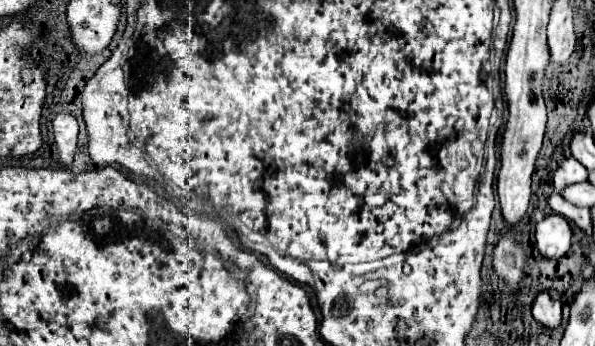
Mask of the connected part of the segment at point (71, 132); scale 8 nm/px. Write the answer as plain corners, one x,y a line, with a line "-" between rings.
61,112
53,118
53,136
59,150
59,162
63,168
71,166
73,162
77,150
77,134
79,134
79,126
71,114

